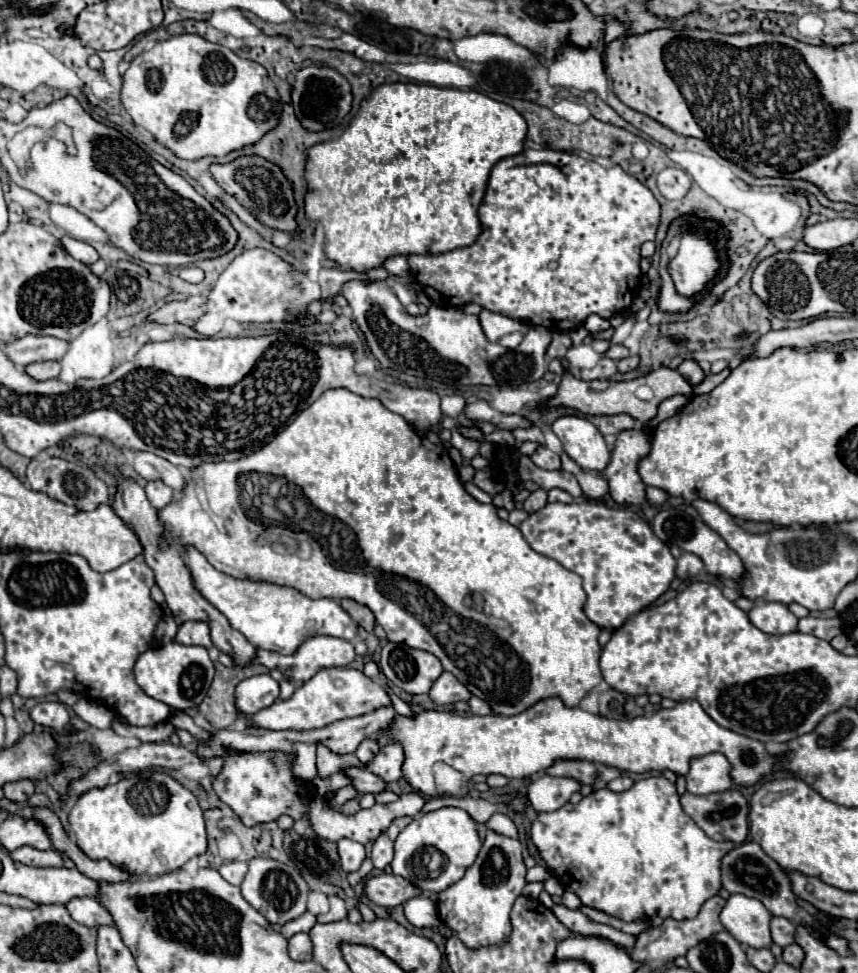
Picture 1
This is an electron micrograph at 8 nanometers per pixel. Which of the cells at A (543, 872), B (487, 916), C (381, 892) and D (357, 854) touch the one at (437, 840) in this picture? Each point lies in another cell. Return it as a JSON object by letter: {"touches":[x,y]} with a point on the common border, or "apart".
{"A":"apart","B":{"touches":[469,865]},"C":{"touches":[408,881]},"D":"apart"}

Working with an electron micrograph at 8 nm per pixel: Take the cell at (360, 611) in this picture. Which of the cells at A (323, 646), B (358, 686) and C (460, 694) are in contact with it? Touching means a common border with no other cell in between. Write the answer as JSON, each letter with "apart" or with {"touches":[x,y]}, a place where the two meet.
{"A":"apart","B":"apart","C":"apart"}

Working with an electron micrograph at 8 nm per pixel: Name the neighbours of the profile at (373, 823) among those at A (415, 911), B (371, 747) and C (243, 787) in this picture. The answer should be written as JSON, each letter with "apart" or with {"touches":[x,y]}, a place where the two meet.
{"A":"apart","B":"apart","C":{"touches":[307,805]}}

